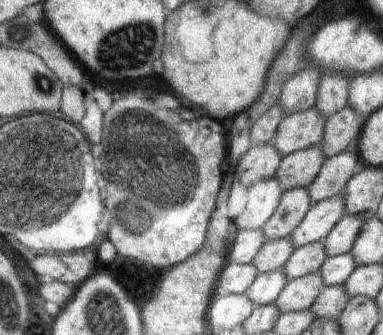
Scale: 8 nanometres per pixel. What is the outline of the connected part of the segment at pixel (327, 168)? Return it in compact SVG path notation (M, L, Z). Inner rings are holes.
M356 147L324 160L320 173L307 187L310 203L320 203L338 197L350 178L361 168L360 155Z

